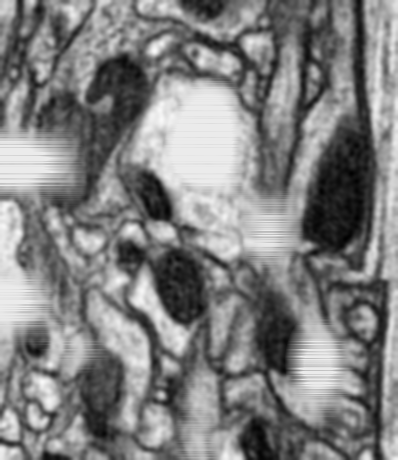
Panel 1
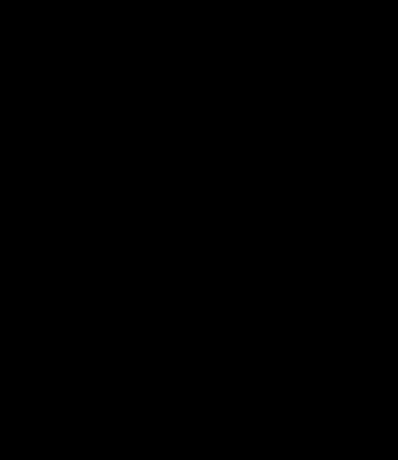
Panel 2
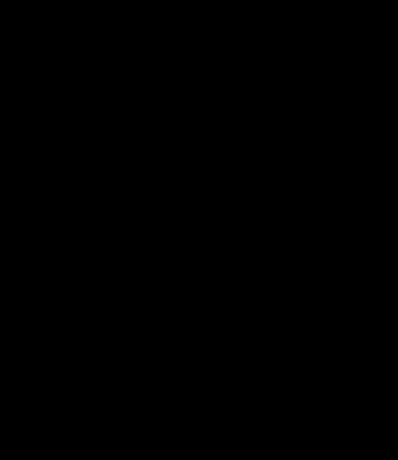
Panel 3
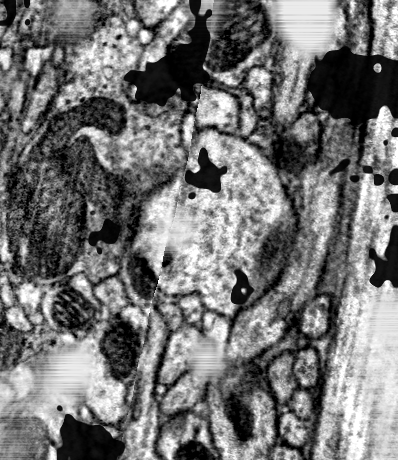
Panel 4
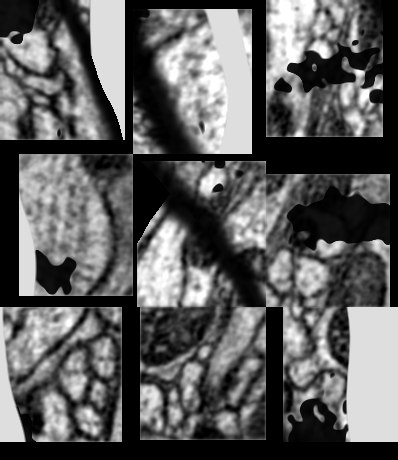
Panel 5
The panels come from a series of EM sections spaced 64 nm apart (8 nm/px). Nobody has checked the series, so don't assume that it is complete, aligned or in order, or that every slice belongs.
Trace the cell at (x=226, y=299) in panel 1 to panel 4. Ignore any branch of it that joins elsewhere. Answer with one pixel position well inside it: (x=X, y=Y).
(x=185, y=346)

